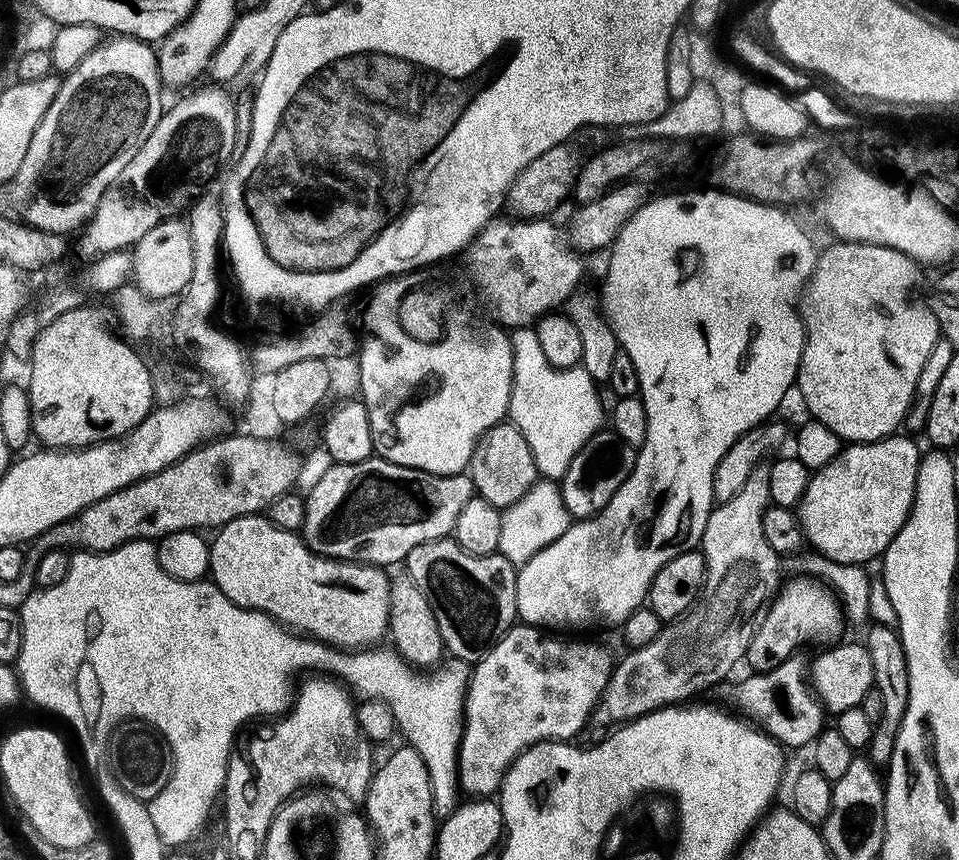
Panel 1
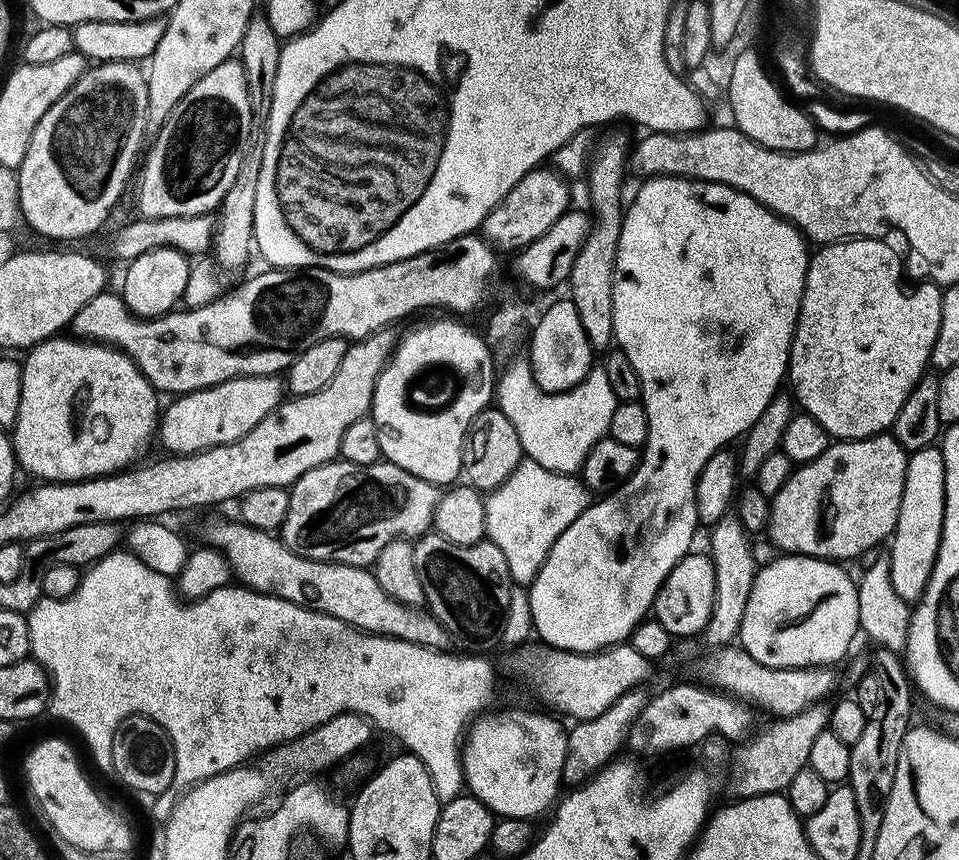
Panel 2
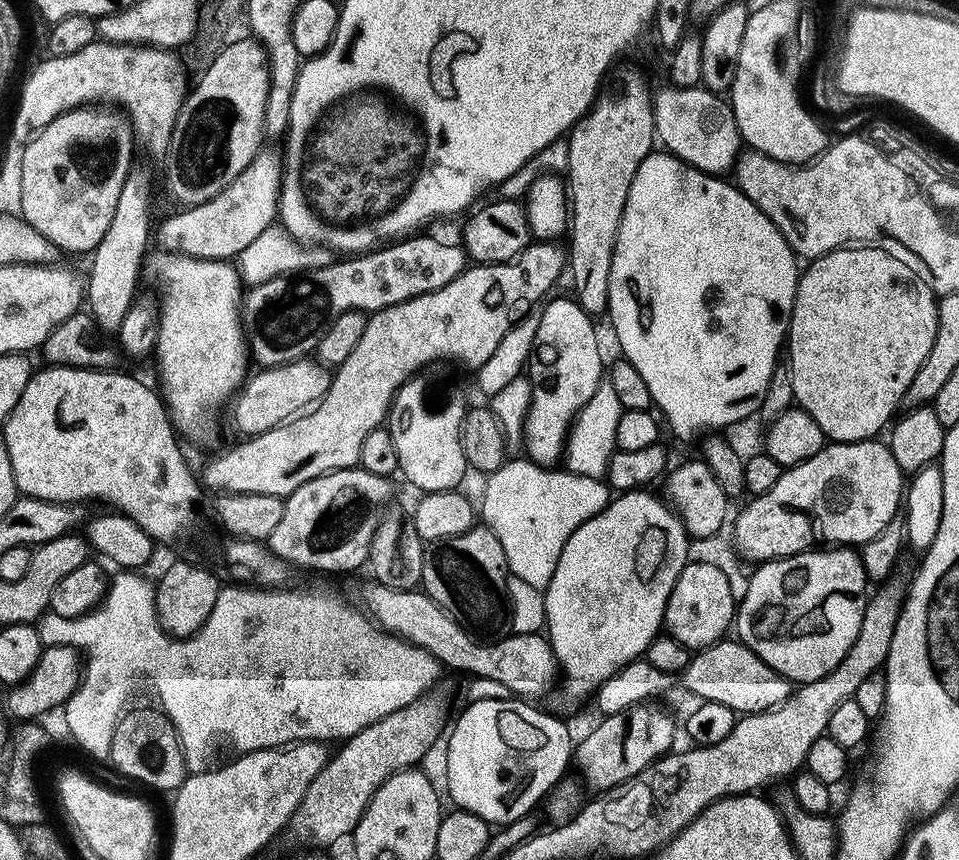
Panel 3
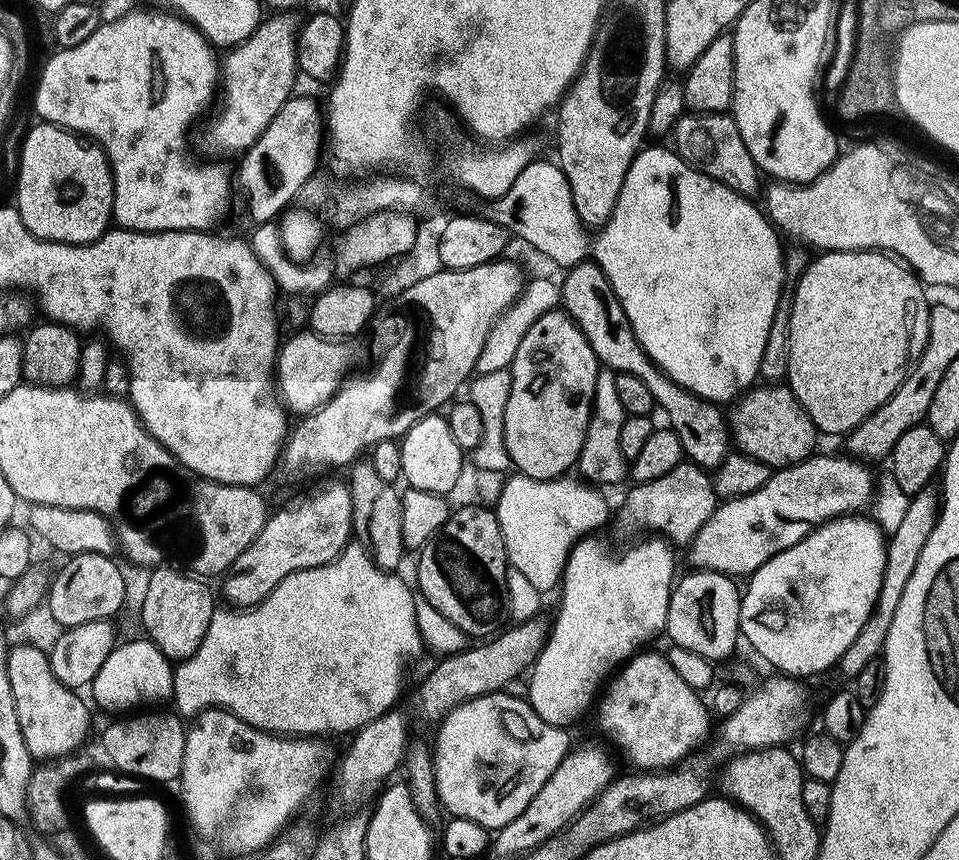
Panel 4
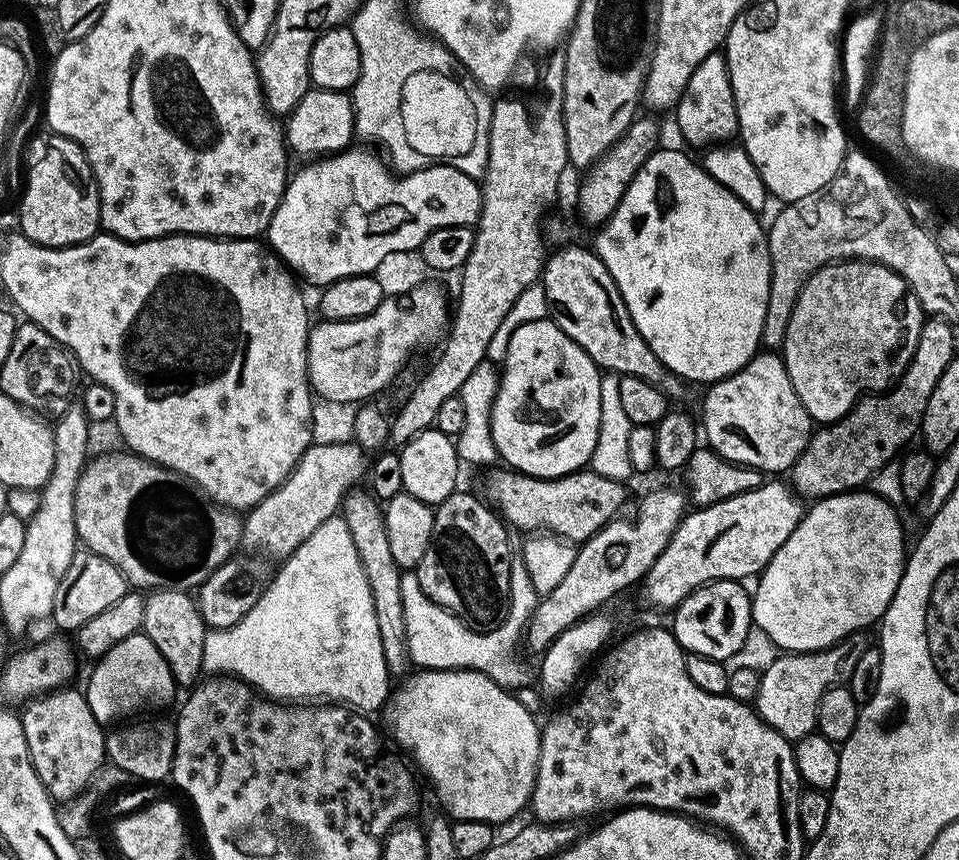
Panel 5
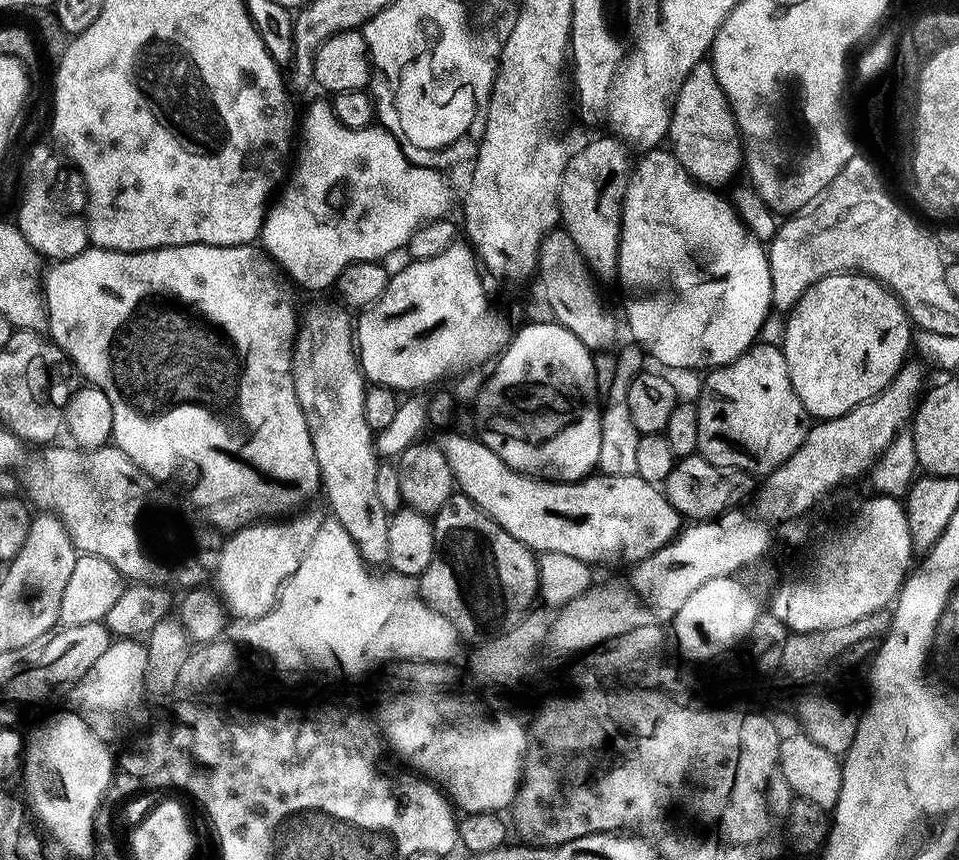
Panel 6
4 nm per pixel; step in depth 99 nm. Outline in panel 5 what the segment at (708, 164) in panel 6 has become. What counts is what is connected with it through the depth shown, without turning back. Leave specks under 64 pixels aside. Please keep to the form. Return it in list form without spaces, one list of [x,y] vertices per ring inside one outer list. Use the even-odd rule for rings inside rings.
[[[719,51],[711,52],[690,74],[690,82],[686,82],[686,90],[674,109],[676,124],[680,132],[692,144],[703,146],[720,146],[737,135],[736,103],[734,90],[728,73],[728,61]]]

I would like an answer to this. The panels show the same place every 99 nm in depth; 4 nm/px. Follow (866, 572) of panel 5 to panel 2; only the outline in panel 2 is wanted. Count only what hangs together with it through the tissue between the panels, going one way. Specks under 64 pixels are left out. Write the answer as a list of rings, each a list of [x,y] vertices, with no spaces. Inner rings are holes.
[[[795,554],[777,555],[777,560],[772,560],[768,565],[761,567],[756,574],[756,581],[750,590],[750,598],[746,602],[746,610],[742,614],[740,623],[739,643],[748,651],[751,656],[762,666],[771,668],[818,668],[821,666],[836,666],[836,663],[848,652],[848,647],[852,644],[852,639],[858,636],[861,631],[858,614],[858,594],[857,581],[848,577],[847,567],[831,560],[819,560],[817,556],[797,556]]]

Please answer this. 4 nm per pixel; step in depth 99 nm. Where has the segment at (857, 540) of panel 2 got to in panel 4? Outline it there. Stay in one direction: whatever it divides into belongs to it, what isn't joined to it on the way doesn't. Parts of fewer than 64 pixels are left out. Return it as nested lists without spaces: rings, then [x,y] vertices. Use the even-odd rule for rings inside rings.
[[[813,454],[801,464],[773,471],[766,486],[754,490],[754,494],[723,501],[687,549],[691,567],[747,578],[774,554],[809,536],[818,525],[867,509],[874,491],[874,475],[868,469],[871,467],[847,454],[820,455]]]

